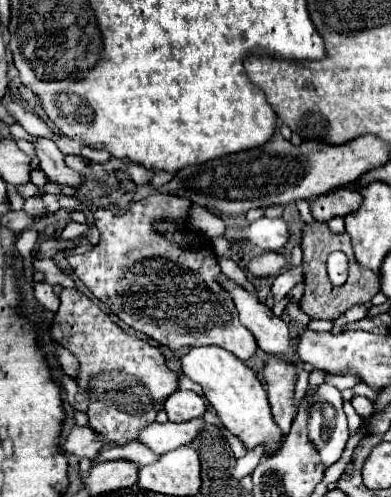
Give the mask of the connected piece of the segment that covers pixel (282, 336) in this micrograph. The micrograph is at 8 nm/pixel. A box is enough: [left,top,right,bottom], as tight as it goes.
[215,273,291,355]

